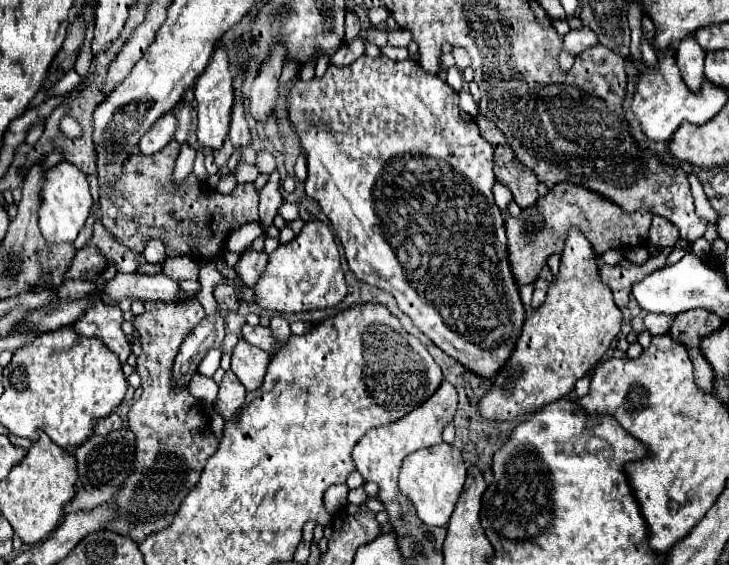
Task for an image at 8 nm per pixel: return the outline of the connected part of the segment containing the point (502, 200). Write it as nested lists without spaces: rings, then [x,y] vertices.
[[[495,183],[495,187],[493,187],[493,195],[495,195],[495,203],[497,203],[497,207],[501,209],[501,211],[505,211],[507,209],[507,205],[509,205],[509,201],[511,201],[511,191],[503,185],[503,183]]]

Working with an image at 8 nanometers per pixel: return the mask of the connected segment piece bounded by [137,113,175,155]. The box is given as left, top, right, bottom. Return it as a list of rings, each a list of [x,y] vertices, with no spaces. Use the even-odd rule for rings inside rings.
[[[173,113],[163,115],[137,143],[139,151],[143,155],[153,155],[157,151],[161,151],[161,147],[165,147],[171,139],[173,139],[173,131],[175,131],[175,119]]]

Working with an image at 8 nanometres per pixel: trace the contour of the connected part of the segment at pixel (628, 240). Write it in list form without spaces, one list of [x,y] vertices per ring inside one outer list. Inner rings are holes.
[[[557,183],[553,189],[549,189],[549,193],[545,197],[539,197],[537,203],[533,207],[521,209],[521,215],[517,217],[507,217],[505,219],[505,233],[507,233],[507,247],[509,247],[509,265],[511,265],[511,273],[515,283],[521,285],[531,285],[539,271],[545,267],[547,257],[553,253],[561,253],[565,239],[567,239],[567,231],[571,227],[577,227],[581,233],[585,233],[585,237],[589,239],[595,257],[601,257],[607,249],[623,249],[627,247],[635,247],[641,241],[645,243],[647,233],[649,233],[649,225],[651,225],[651,213],[649,211],[635,211],[633,215],[621,211],[615,203],[609,203],[607,199],[601,199],[599,195],[593,195],[591,191],[585,191],[585,187],[577,187],[573,183]]]

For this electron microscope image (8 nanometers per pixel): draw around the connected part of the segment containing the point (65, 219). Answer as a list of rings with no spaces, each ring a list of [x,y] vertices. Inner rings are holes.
[[[61,161],[59,165],[47,171],[47,181],[43,185],[41,197],[43,203],[39,209],[39,227],[43,237],[49,243],[73,243],[79,231],[85,227],[85,221],[89,219],[89,211],[93,205],[87,175],[81,169],[77,169],[73,163]]]

